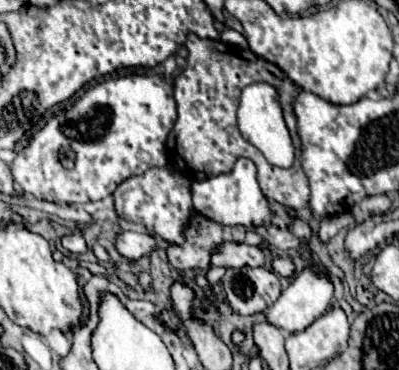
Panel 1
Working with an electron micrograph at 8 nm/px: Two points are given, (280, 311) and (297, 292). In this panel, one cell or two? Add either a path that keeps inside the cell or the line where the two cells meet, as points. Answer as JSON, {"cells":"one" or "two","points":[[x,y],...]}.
{"cells":"one","points":[[287,302]]}

